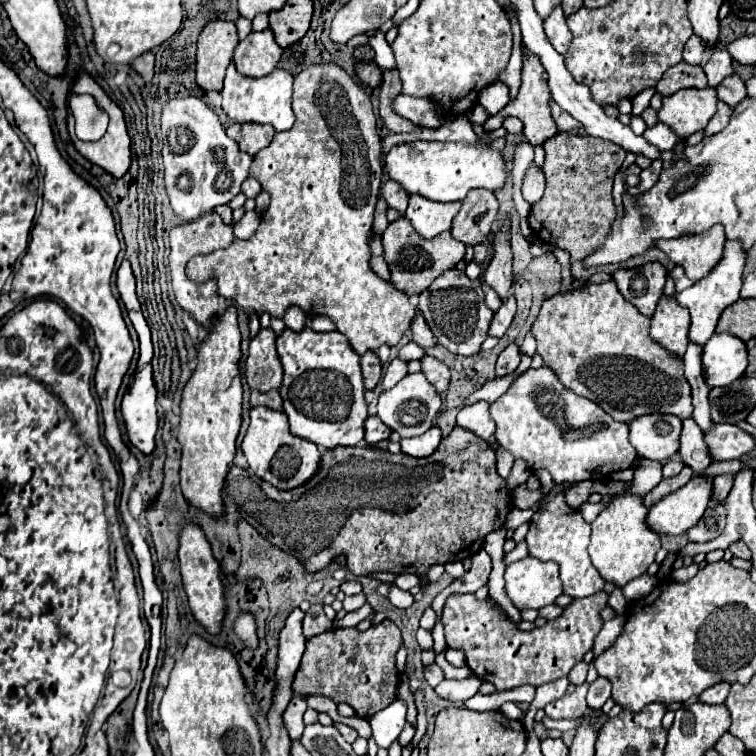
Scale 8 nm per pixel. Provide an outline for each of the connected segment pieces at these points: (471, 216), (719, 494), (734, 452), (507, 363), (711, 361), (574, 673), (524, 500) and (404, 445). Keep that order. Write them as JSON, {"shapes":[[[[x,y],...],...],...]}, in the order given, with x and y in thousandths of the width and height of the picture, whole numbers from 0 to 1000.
{"shapes":[[[[626,251],[615,259],[607,283],[599,288],[597,310],[612,323],[634,323],[649,307],[657,288],[660,267],[647,251]]],[[[962,627],[962,630],[946,630],[946,632],[943,632],[943,640],[946,640],[943,664],[946,664],[946,667],[954,667],[954,664],[959,661],[959,656],[964,653],[964,648],[967,648],[970,630],[967,630],[967,627]]],[[[943,561],[933,574],[933,587],[943,608],[975,608],[996,595],[996,577],[972,561]]],[[[673,455],[657,474],[657,500],[679,495],[687,484],[687,460],[681,455]]],[[[943,442],[930,458],[933,505],[946,511],[964,511],[988,487],[988,458],[967,442]]],[[[766,876],[755,889],[753,889],[753,902],[755,905],[761,905],[761,907],[766,907],[766,905],[771,905],[774,902],[774,897],[776,897],[776,878],[774,876]]],[[[684,643],[681,646],[681,656],[684,656],[684,672],[689,672],[689,675],[697,675],[697,672],[702,672],[702,669],[708,669],[710,664],[716,664],[716,659],[718,659],[718,648],[717,646],[709,649],[697,648],[694,643]]],[[[578,563],[567,566],[562,574],[557,577],[549,577],[549,579],[538,579],[538,582],[530,582],[530,595],[541,603],[549,603],[549,606],[562,606],[562,603],[570,603],[578,590],[583,585],[583,569]]]]}

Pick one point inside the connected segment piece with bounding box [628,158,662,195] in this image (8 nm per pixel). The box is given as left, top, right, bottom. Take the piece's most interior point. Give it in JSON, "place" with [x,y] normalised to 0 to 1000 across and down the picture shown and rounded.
{"place":[857,234]}

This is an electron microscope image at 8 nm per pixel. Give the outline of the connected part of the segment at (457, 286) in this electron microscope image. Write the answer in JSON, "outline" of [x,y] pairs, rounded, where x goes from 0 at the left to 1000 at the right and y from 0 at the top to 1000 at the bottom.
{"outline":[[[594,354],[573,376],[554,389],[554,413],[565,423],[565,431],[575,442],[578,452],[586,455],[594,466],[607,471],[626,471],[636,466],[636,455],[647,444],[647,431],[652,423],[652,410],[642,402],[639,370],[623,370],[615,360]]]}

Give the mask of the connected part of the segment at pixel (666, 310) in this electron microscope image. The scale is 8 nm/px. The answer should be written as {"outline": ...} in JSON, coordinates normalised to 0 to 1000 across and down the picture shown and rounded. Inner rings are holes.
{"outline":[[[874,392],[872,394],[866,415],[861,421],[861,447],[896,471],[906,468],[909,455],[911,455],[911,413],[906,413],[906,407],[896,402],[893,392]]]}

